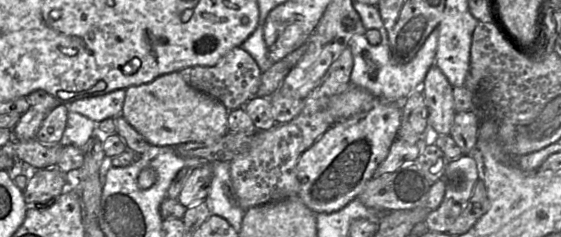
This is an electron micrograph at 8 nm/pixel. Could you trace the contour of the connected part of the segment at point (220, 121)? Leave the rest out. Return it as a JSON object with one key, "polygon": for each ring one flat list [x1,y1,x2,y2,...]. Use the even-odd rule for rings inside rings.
{"polygon":[[179,72,161,75,152,82,126,89,122,116,153,146,178,146,188,142,211,143,229,132,229,110,216,98,202,93,181,77]]}

